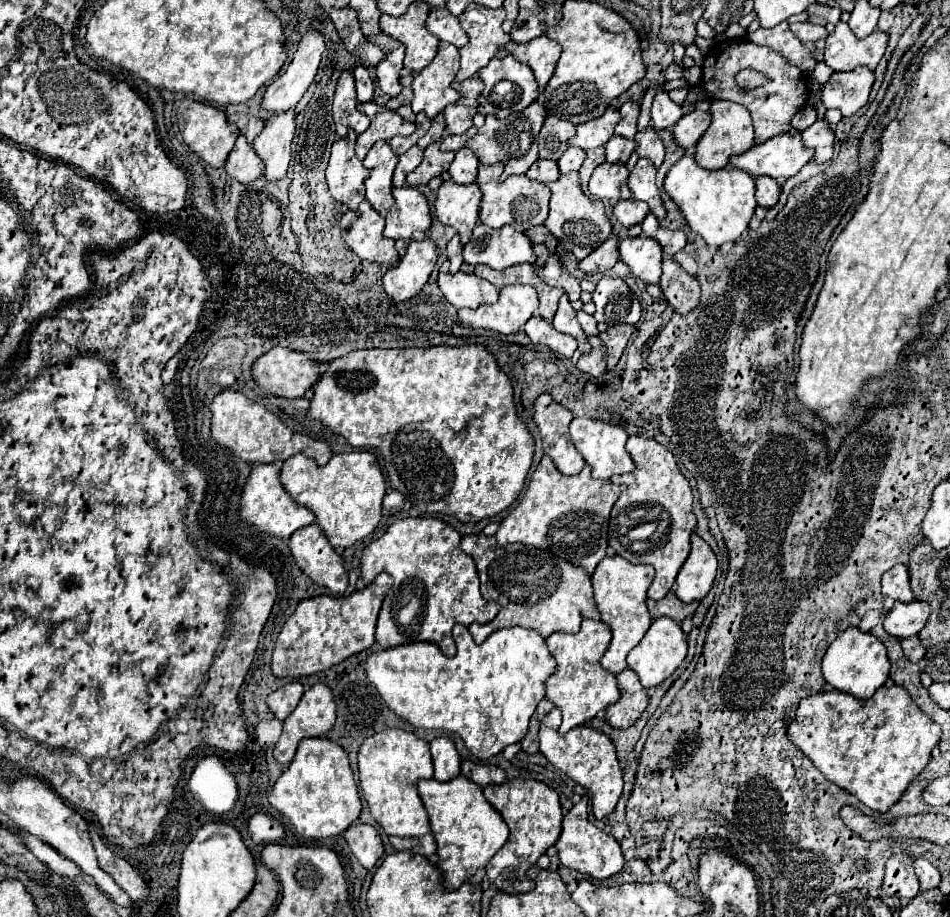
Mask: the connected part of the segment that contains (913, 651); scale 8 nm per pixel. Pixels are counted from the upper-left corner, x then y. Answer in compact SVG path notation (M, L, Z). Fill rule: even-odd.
M915 635L915 637L909 637L909 639L901 639L901 647L903 647L905 655L907 655L913 663L919 663L919 661L923 659L923 655L925 655L925 647L921 645L921 641L919 641L917 635Z

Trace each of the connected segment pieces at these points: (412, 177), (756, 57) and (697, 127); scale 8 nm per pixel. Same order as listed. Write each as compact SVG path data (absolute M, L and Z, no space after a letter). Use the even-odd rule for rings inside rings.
M439 143L429 145L425 149L421 165L407 175L407 185L417 187L417 185L429 183L433 177L439 177L443 171L447 171L451 161L453 161L453 153L439 151Z
M749 41L721 43L703 63L701 87L707 93L707 97L711 97L711 99L729 99L729 101L741 103L741 105L745 105L749 109L749 113L753 117L755 143L757 145L765 143L767 139L771 139L775 135L789 133L793 115L807 101L807 85L805 85L805 79L803 79L801 71L797 67L789 65L785 59L781 59L781 55L777 51L773 51L773 49L765 47L765 45L749 43ZM747 67L767 73L769 81L759 89L751 89L751 91L739 89L737 83L735 83L735 75L741 69L747 69Z
M691 111L687 115L683 115L677 125L673 127L673 137L677 141L677 145L685 151L691 151L695 147L695 143L701 139L701 135L707 131L711 123L711 113L705 111Z

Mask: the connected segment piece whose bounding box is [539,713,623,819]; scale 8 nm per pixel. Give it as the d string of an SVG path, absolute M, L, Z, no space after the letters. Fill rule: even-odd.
M547 713L539 729L539 751L547 757L549 763L559 767L575 783L583 785L593 793L593 813L597 819L607 817L615 809L623 791L623 773L615 755L615 745L605 733L583 725L569 731L569 735L559 737L557 729L551 727L551 713Z

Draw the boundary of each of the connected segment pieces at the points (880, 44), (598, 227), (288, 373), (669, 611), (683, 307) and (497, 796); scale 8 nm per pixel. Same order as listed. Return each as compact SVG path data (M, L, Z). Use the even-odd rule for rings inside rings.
M837 23L835 31L825 41L825 63L833 71L853 71L859 65L871 71L881 61L887 47L887 33L873 31L865 39L857 39L847 23Z
M577 171L561 175L557 181L549 183L549 189L551 189L551 205L549 205L549 217L545 219L543 225L551 231L551 235L559 241L561 247L571 251L575 259L581 261L611 235L611 223L605 215L605 207L601 201L589 199L581 191Z
M277 347L255 359L251 375L267 395L297 399L317 381L321 365L309 361L307 353Z
M669 591L669 595L661 601L647 599L647 607L649 607L649 613L653 619L667 615L667 617L673 617L677 623L681 623L685 617L691 617L695 613L697 605L699 603L683 603L673 591Z
M673 259L663 261L663 275L659 281L659 287L663 291L663 297L667 303L679 313L685 315L697 307L699 301L699 281L691 277L687 271L681 269L681 265Z
M513 779L501 785L489 785L483 787L483 795L509 825L509 839L487 863L487 877L499 891L505 893L531 891L535 883L527 877L527 869L535 865L535 861L557 841L561 833L563 813L559 795L555 789L533 779Z

